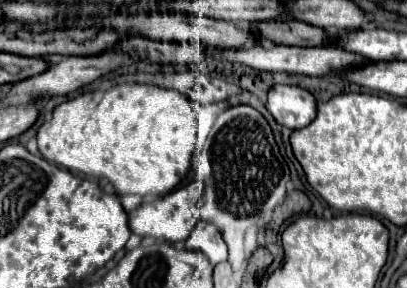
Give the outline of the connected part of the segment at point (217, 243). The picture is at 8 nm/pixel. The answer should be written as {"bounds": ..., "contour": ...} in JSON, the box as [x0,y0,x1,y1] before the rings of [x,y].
{"bounds":[185,221,227,265],"contour":[[[199,221],[191,231],[189,239],[185,241],[187,249],[203,251],[211,265],[217,265],[227,259],[227,245],[219,233],[219,229],[209,221]]]}

